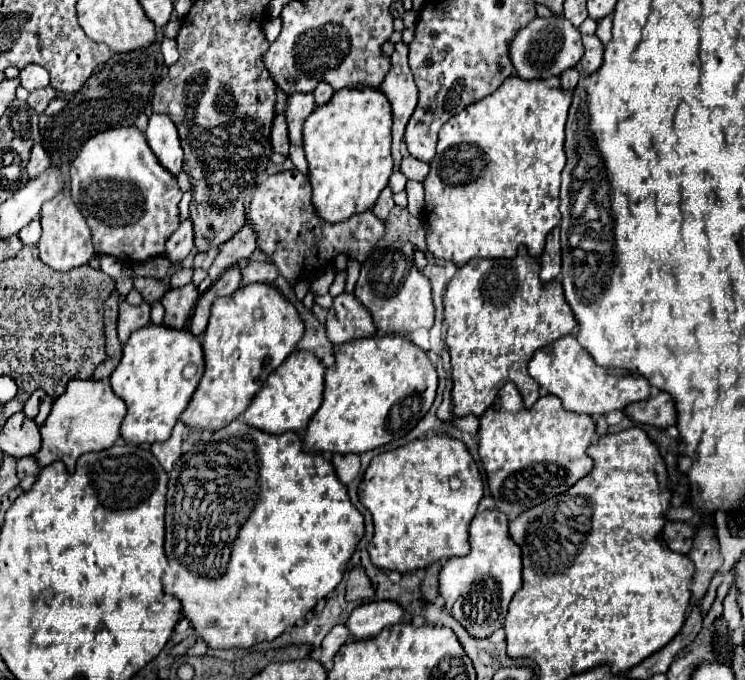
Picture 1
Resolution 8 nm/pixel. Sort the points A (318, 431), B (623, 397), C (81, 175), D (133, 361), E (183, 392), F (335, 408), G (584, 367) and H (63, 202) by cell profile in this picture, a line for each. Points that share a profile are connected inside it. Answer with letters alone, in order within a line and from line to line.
A F
B G
C
D E
H

